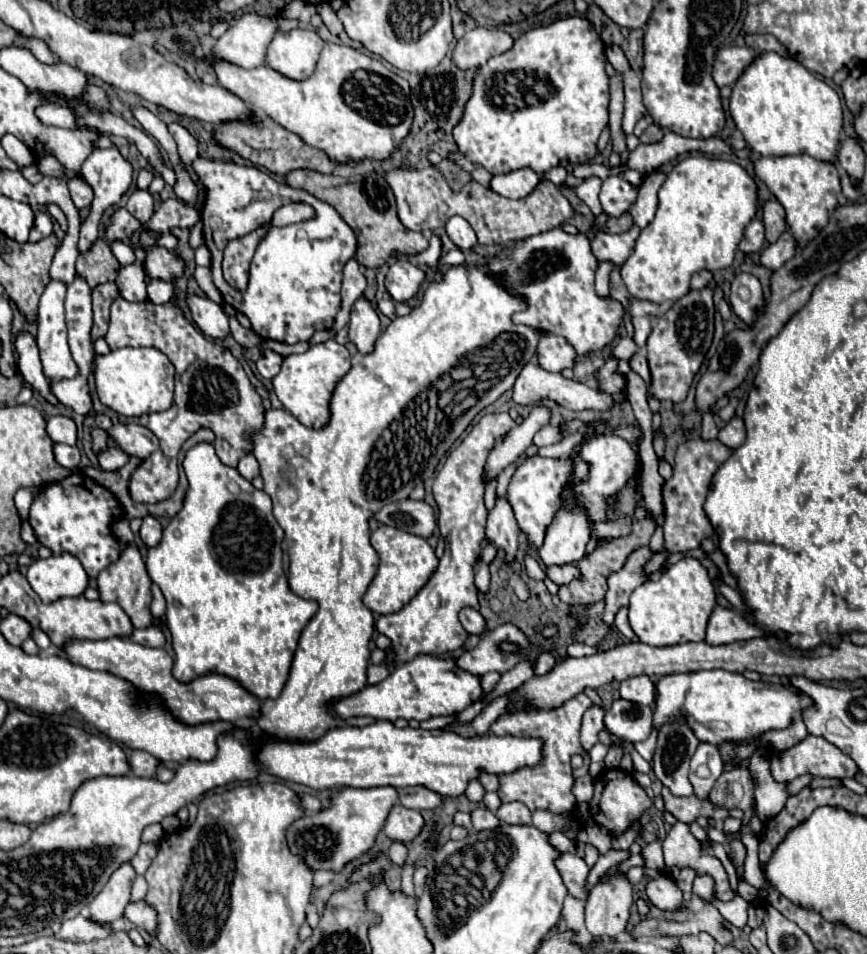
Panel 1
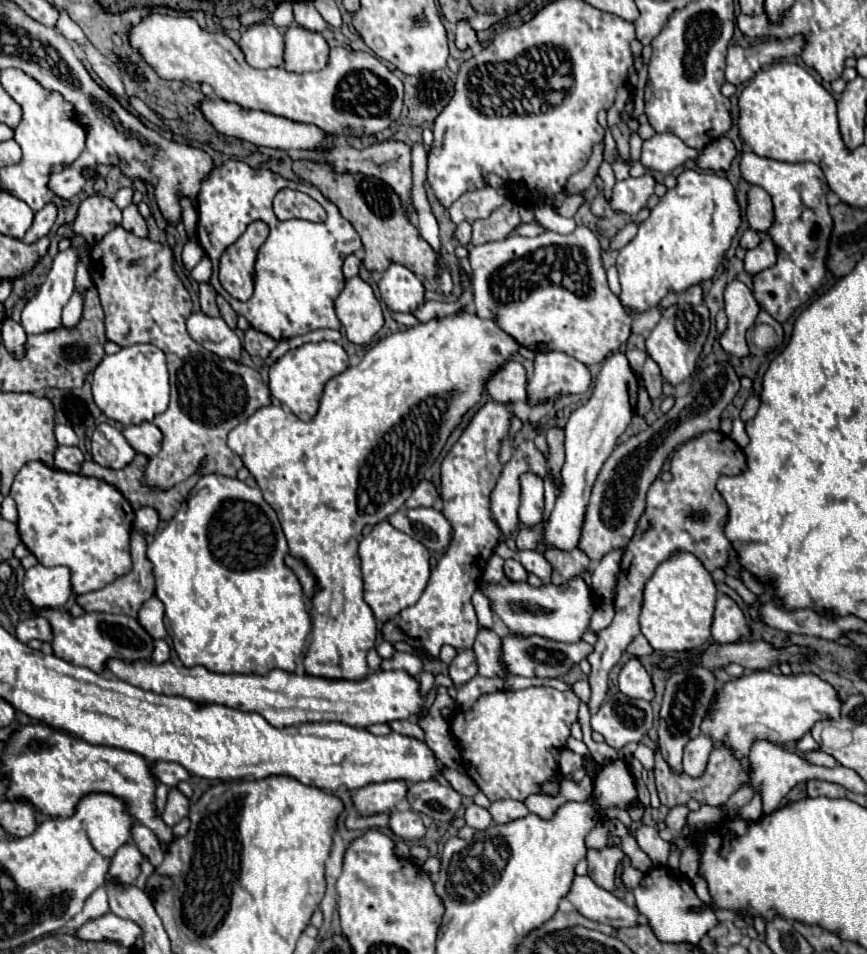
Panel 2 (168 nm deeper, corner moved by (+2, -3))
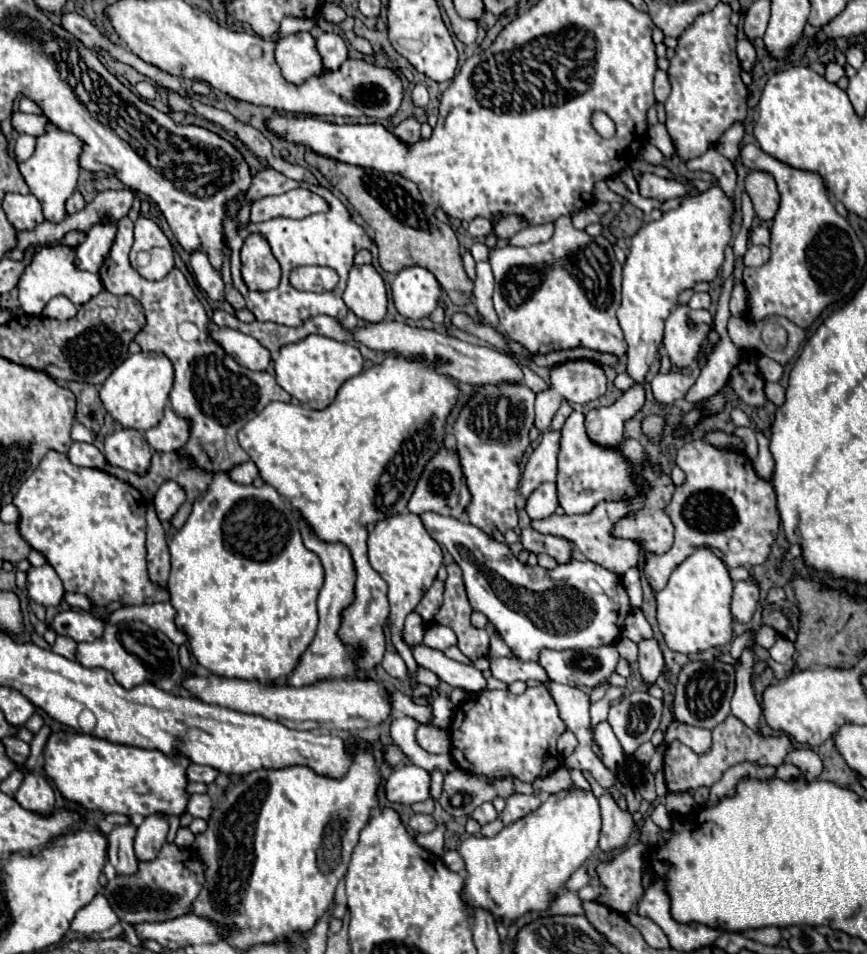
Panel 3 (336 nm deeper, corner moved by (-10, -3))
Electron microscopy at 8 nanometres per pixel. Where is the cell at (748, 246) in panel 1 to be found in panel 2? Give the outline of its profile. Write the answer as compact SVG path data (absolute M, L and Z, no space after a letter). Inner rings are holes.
M746 229L744 235L740 237L740 247L744 249L754 249L760 243L760 235L754 229Z

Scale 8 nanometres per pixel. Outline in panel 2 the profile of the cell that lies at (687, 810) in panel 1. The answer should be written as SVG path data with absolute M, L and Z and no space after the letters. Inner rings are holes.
M716 743L706 771L702 777L688 777L684 771L676 773L662 757L660 749L656 749L656 765L654 765L654 775L656 775L656 787L658 787L658 795L660 795L660 803L666 807L674 807L678 803L686 803L688 799L698 799L700 803L708 803L708 805L724 805L732 793L736 793L742 785L750 785L750 761L748 757L744 759L736 759L734 751L730 747L726 747L724 743Z

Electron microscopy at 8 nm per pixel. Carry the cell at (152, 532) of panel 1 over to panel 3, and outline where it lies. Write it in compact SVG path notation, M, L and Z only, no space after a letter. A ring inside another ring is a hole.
M166 481L156 497L154 497L154 507L156 507L156 515L160 521L170 521L174 517L174 513L178 511L178 507L184 503L186 493L182 491L180 485L176 485L174 481Z

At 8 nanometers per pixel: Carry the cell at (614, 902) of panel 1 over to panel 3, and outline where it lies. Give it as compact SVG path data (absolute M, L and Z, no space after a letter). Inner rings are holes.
M610 795L598 799L602 809L602 835L600 835L600 849L610 853L614 849L622 849L632 833L634 821L628 811L620 811Z

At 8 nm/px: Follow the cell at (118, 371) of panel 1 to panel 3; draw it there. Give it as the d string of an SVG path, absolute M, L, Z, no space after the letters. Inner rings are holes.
M140 351L136 355L130 355L120 367L112 371L112 375L104 381L100 389L100 399L114 421L118 421L124 427L146 431L160 423L172 385L174 385L172 361L162 353Z

